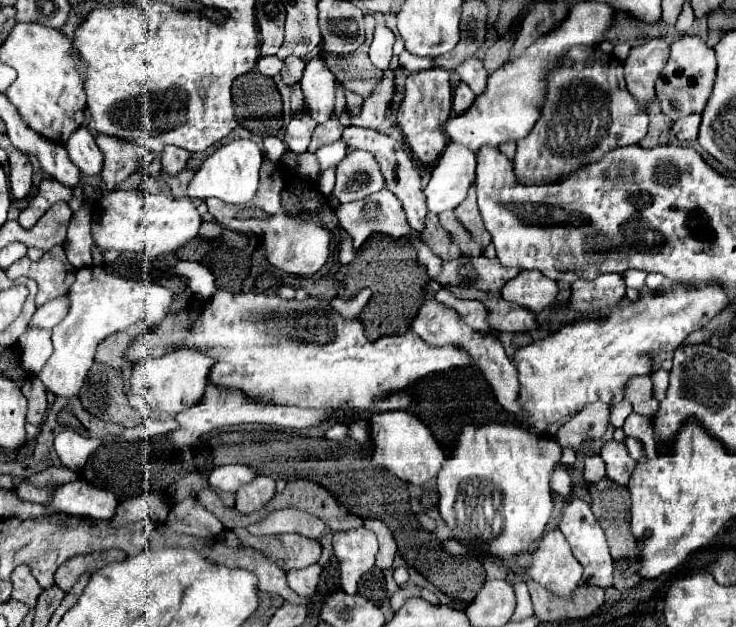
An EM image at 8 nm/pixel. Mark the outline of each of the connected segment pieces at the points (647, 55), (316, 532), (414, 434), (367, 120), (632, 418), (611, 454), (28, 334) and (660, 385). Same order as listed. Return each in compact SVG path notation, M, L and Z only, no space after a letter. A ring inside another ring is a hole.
M651 39L643 45L637 45L629 51L625 61L625 81L629 93L647 105L655 99L655 77L661 73L669 57L669 43L663 39Z
M287 507L271 511L263 521L247 527L253 535L273 535L273 533L299 533L311 539L319 539L325 531L325 523L301 509Z
M395 409L395 411L383 411L383 413L371 413L371 439L375 443L373 447L373 461L377 465L383 465L387 471L397 475L399 479L415 485L423 485L429 479L437 477L445 453L433 439L431 431L409 411Z
M385 71L385 75L377 81L375 93L365 99L365 105L359 115L352 116L351 123L367 129L377 129L377 131L388 134L389 130L395 126L394 120L389 115L389 101L393 97L393 81L395 75L393 71Z
M631 413L627 417L625 425L623 425L623 431L625 431L625 435L643 441L645 453L649 457L655 457L657 455L657 445L655 445L655 437L653 437L653 421L651 421L651 417Z
M615 439L607 441L601 449L601 457L607 465L607 477L619 485L627 485L631 477L631 469L635 467L635 461L631 461L625 443L617 443Z
M27 327L23 337L19 337L19 345L23 351L23 367L29 375L37 375L43 369L45 359L51 357L51 331L43 331L39 327Z
M657 369L655 373L651 373L651 379L653 379L653 395L661 401L665 397L665 391L669 385L669 371Z

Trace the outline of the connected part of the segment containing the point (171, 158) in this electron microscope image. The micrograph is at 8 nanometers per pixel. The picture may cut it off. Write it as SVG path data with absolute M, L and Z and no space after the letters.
M167 145L167 149L163 151L163 171L169 175L181 173L185 169L189 157L191 157L189 151L175 147L175 145Z

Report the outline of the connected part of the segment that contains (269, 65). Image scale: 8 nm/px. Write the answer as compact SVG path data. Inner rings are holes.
M261 57L259 63L257 63L257 69L261 75L267 75L267 77L275 77L283 67L283 61L279 57Z

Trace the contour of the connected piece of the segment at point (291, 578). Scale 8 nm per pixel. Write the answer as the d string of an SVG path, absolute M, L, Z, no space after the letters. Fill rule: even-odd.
M311 565L311 567L305 567L305 569L299 569L299 571L289 571L287 573L287 581L289 581L289 587L299 595L303 597L305 601L309 601L315 593L317 593L317 587L319 587L319 577L321 577L321 565Z

